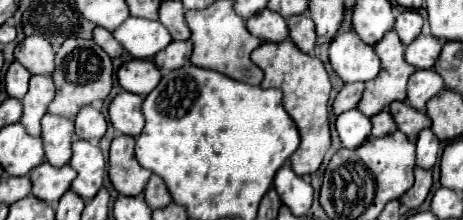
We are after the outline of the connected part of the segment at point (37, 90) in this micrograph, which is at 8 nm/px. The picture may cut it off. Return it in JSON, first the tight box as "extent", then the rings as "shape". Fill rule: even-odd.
{"extent":[22,76,54,136],"shape":[[[32,76],[30,78],[30,90],[22,98],[24,114],[22,124],[26,126],[26,132],[30,136],[40,136],[40,120],[48,110],[48,104],[54,98],[54,82],[52,76]]]}

